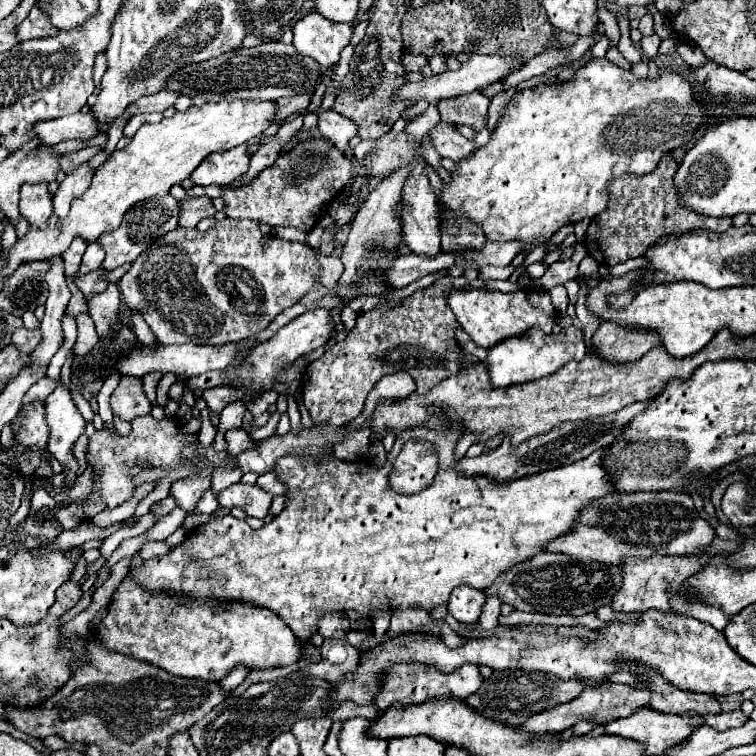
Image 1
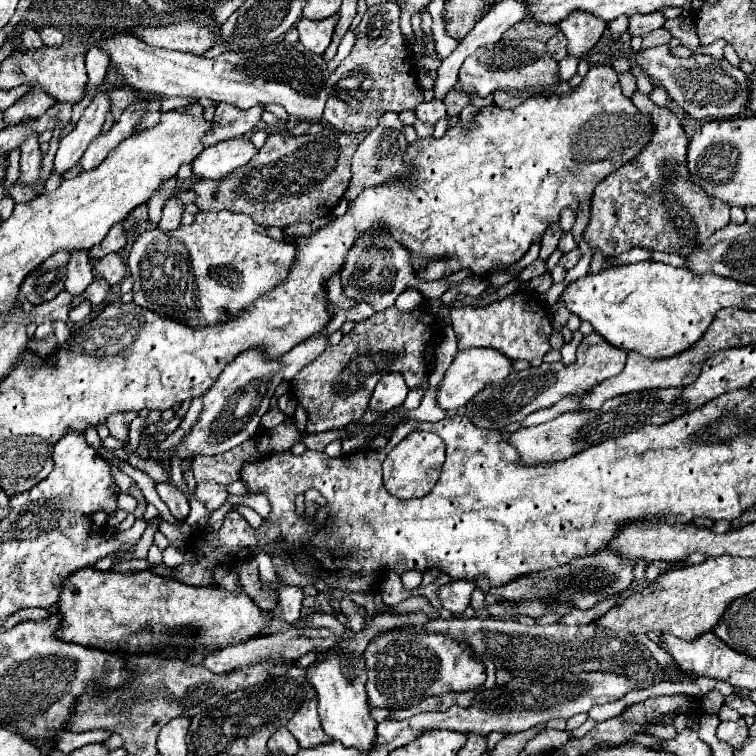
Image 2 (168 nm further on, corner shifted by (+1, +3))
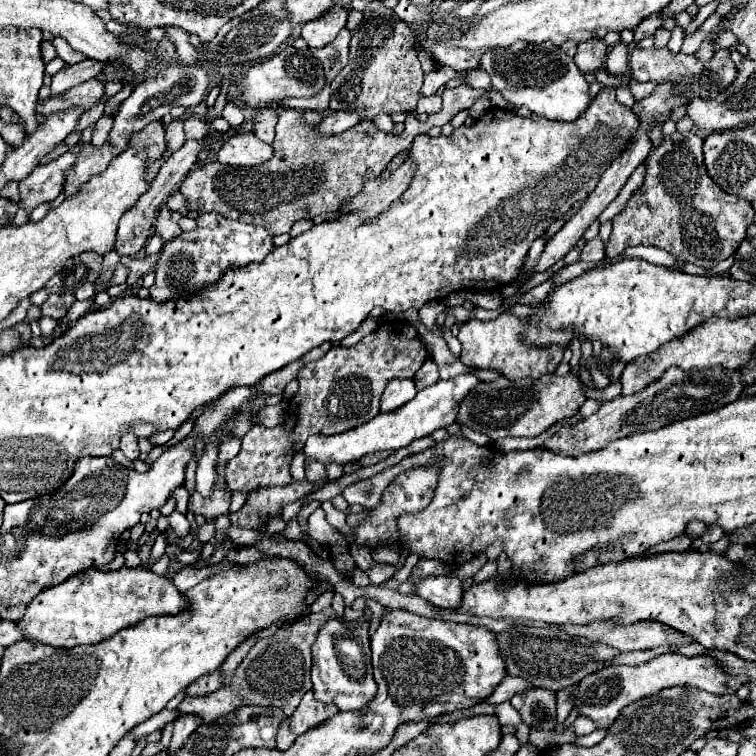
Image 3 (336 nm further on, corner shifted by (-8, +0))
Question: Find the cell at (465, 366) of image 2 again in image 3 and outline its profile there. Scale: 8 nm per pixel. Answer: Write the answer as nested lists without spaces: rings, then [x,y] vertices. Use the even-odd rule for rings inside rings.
[[[470,367],[470,371],[454,379],[438,381],[432,387],[418,391],[418,395],[412,401],[408,401],[404,407],[390,413],[378,413],[372,421],[362,423],[360,427],[354,427],[344,435],[310,435],[304,445],[306,459],[316,459],[322,463],[334,461],[334,463],[346,465],[346,463],[358,461],[362,455],[372,451],[392,451],[392,449],[406,447],[410,441],[426,437],[432,431],[450,425],[452,421],[456,421],[456,411],[460,409],[460,401],[464,399],[464,395],[468,395],[468,391],[472,391],[480,383],[476,371],[478,371],[476,367]]]

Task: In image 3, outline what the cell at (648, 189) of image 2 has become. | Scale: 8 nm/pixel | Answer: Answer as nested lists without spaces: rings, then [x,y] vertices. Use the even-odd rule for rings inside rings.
[[[674,131],[672,135],[664,135],[664,139],[652,147],[646,157],[646,175],[644,183],[638,191],[632,193],[626,207],[612,219],[612,235],[606,245],[606,257],[616,257],[624,249],[634,245],[654,245],[668,253],[672,253],[678,261],[688,261],[698,267],[710,269],[720,261],[728,259],[738,243],[746,237],[746,227],[752,223],[754,209],[750,201],[732,197],[724,193],[706,173],[706,165],[702,161],[702,139],[692,131],[680,133]]]

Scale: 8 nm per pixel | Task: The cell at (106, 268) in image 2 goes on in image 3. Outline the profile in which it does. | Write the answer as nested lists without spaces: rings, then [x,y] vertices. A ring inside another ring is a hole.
[[[148,255],[146,259],[136,259],[136,257],[120,257],[120,263],[126,265],[130,269],[130,275],[128,275],[128,287],[132,287],[144,273],[150,273],[156,265],[156,259],[158,255]]]

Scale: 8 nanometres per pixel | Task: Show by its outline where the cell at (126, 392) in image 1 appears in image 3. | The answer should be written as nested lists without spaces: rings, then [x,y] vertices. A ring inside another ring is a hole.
[[[126,431],[126,433],[124,433],[124,437],[120,439],[120,449],[122,449],[122,453],[124,453],[130,461],[138,459],[140,451],[138,451],[138,441],[136,441],[134,431]]]

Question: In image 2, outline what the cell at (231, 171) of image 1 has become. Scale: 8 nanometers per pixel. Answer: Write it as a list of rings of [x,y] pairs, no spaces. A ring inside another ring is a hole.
[[[249,138],[223,140],[211,148],[205,148],[193,160],[193,174],[197,178],[221,180],[235,168],[247,164],[255,154],[257,154],[257,148],[251,144]]]

